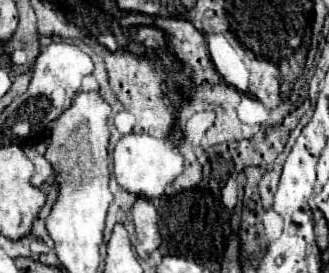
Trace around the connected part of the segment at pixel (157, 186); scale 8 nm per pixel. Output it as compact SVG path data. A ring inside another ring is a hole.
M144 133L124 135L116 143L112 161L114 161L114 175L120 187L140 197L148 197L148 199L160 197L164 193L164 187L170 185L182 173L182 167L184 167L184 157L176 149L166 147L164 141L152 135L144 135Z

